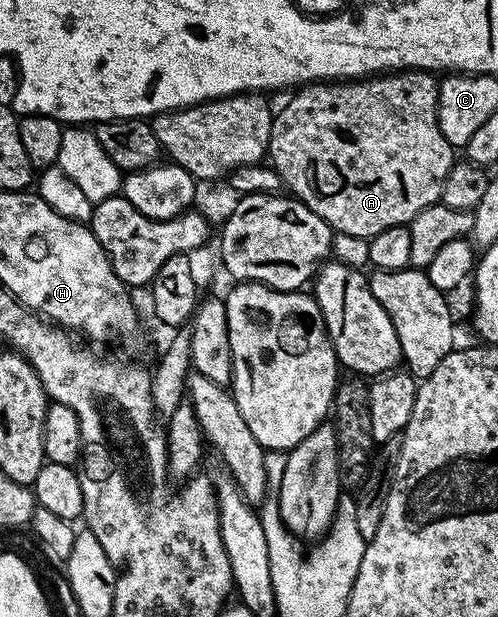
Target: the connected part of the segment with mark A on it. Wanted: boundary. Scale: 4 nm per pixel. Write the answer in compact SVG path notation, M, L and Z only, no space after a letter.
M399 70L345 82L315 82L299 87L291 96L294 97L282 109L277 109L272 122L268 160L294 199L308 206L308 210L320 214L320 218L324 218L324 222L328 222L335 233L369 238L392 226L409 225L410 220L420 214L420 210L441 201L442 187L456 163L456 150L448 138L444 138L438 125L438 80L435 73L429 70Z

